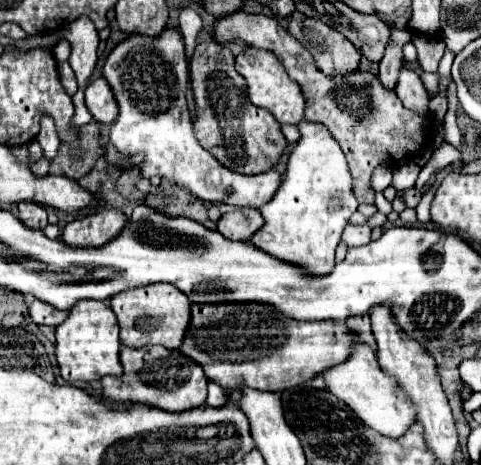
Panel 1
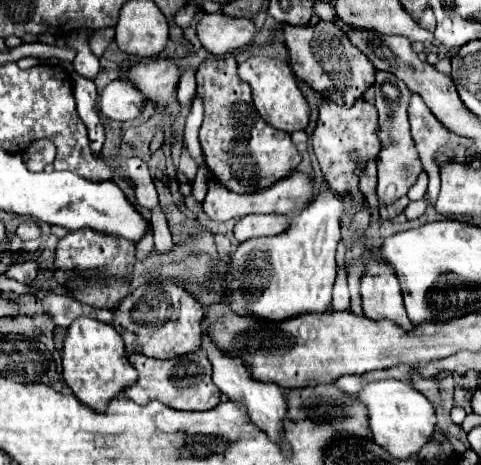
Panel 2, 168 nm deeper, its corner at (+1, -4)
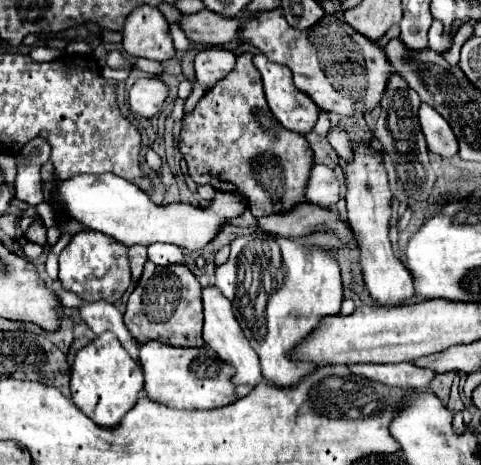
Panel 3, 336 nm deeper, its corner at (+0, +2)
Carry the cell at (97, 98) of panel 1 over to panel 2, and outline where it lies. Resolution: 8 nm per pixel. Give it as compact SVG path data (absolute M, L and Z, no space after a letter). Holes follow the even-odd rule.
M114 80L98 96L98 110L110 120L124 122L136 118L144 102L146 100L142 98L142 94L130 82Z

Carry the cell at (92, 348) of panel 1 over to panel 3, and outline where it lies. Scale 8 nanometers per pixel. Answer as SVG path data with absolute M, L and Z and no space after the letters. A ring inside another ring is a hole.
M105 332L95 342L87 344L83 350L77 352L75 364L71 370L71 396L73 404L97 426L117 428L121 424L125 412L137 404L143 392L143 372L137 368L135 360L127 354L127 350L119 344L119 340Z

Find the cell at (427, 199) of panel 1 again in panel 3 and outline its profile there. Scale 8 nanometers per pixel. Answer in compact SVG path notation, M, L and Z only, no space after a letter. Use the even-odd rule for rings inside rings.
M421 104L419 110L419 122L427 140L427 146L435 154L457 154L457 140L451 130L451 126L445 122L445 118L435 112L429 104Z

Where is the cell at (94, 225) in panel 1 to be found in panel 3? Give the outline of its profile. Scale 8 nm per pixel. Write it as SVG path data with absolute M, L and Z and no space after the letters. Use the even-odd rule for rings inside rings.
M77 232L59 254L59 280L65 290L79 294L83 300L117 302L131 284L127 246L101 232Z

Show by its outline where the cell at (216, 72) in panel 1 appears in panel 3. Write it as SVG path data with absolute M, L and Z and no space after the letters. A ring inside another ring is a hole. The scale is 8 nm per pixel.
M251 52L241 54L235 68L211 90L207 90L193 112L183 116L179 150L189 166L189 176L195 184L209 184L215 190L243 194L255 218L289 212L305 200L305 180L309 180L309 168L313 168L313 150L305 136L285 130L281 122L271 114L263 94L261 74L253 66Z

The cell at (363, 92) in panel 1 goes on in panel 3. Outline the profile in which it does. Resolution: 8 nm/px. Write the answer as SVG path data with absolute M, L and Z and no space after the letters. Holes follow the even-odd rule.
M203 8L197 14L183 16L177 24L193 44L203 44L203 46L227 44L239 32L237 18L221 18L219 14L209 12L207 8Z

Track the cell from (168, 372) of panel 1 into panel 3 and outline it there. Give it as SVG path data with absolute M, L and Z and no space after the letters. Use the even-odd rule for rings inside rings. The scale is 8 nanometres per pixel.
M147 342L141 346L141 364L143 364L143 374L145 374L145 394L157 402L169 404L173 408L187 408L187 410L213 410L213 408L223 408L225 404L237 402L237 392L235 384L231 382L233 378L233 366L225 364L213 350L207 346L201 348L173 348L169 344L161 342Z

